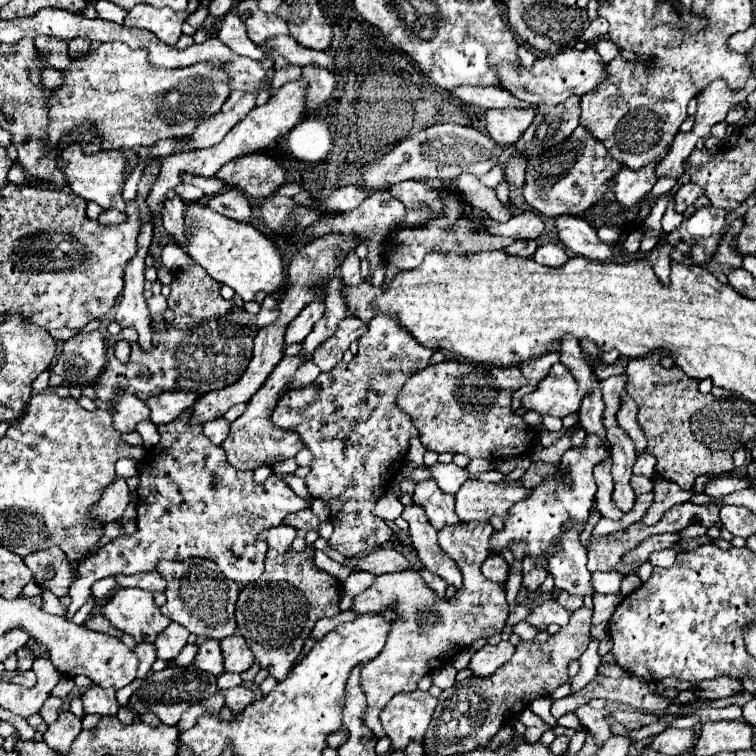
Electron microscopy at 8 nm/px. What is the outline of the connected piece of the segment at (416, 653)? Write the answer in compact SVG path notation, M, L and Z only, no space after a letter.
M480 520L470 524L460 522L456 526L446 526L438 530L440 546L458 564L464 576L462 592L458 590L452 600L444 600L444 598L438 600L434 592L424 584L420 574L412 570L380 574L376 576L370 588L354 596L352 610L358 614L380 612L388 604L396 606L398 612L398 620L392 624L384 650L380 652L378 658L374 658L362 668L362 692L366 694L366 706L368 706L364 714L364 724L374 732L376 738L386 736L380 724L380 710L390 702L394 694L416 690L418 680L422 676L430 674L438 666L448 664L456 652L468 648L474 640L482 636L494 636L502 632L504 620L508 618L510 612L506 602L506 592L498 584L486 580L480 572L480 566L486 560L488 540L492 532L494 528L490 526L490 522L480 522Z

